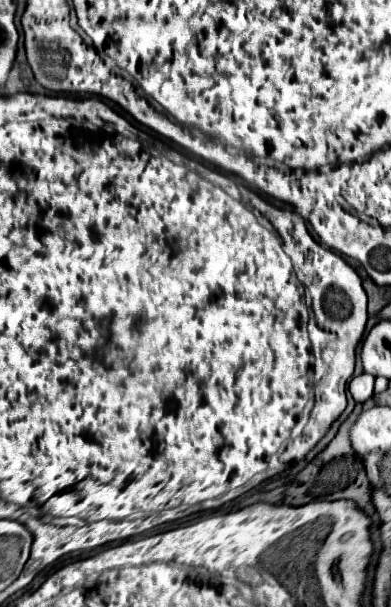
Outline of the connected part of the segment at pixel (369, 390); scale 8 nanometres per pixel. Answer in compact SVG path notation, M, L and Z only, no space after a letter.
M364 373L350 381L350 393L356 403L364 403L374 395L374 377Z

